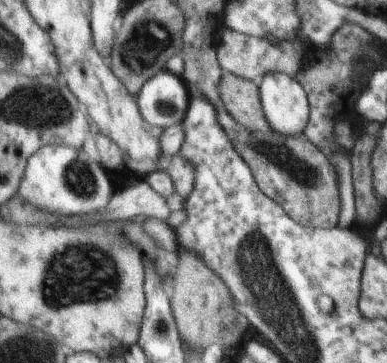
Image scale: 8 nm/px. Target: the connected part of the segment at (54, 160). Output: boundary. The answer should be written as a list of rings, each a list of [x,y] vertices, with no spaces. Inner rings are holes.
[[[52,144],[29,159],[28,173],[17,195],[39,210],[71,216],[105,211],[115,190],[114,174],[102,162],[89,159],[83,149]]]

